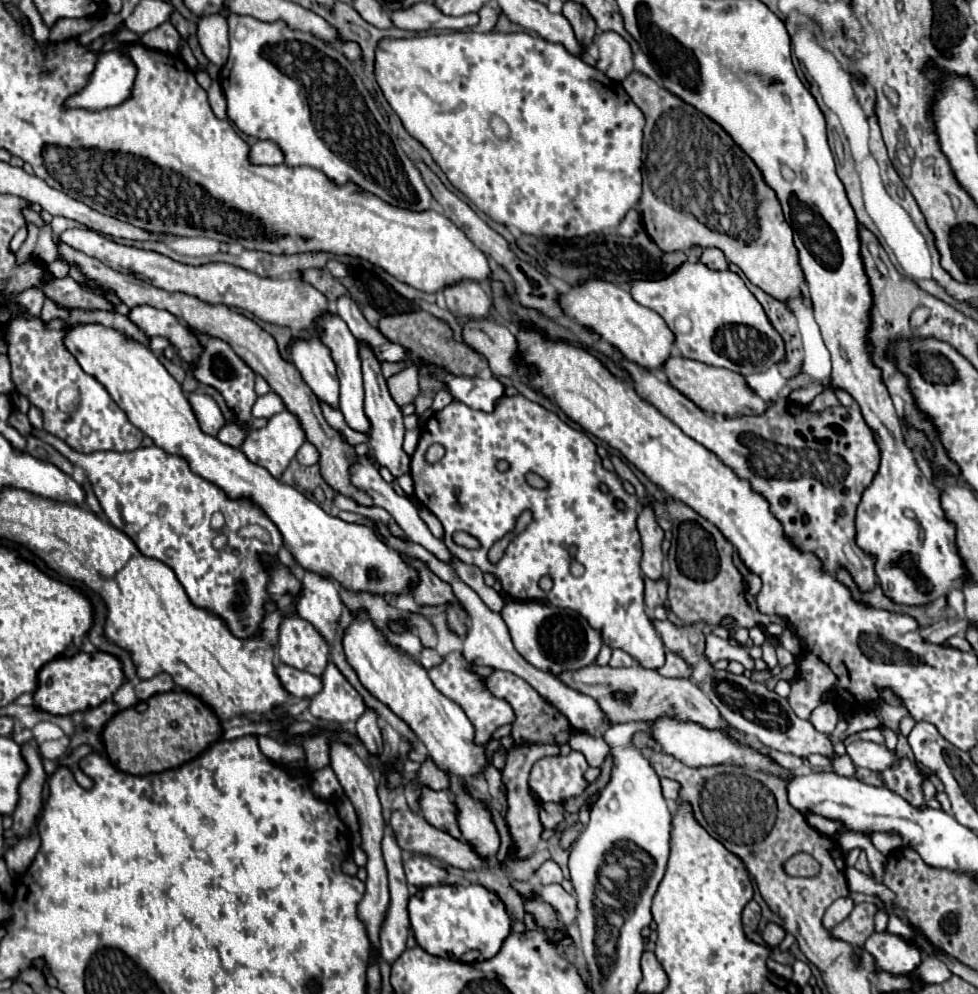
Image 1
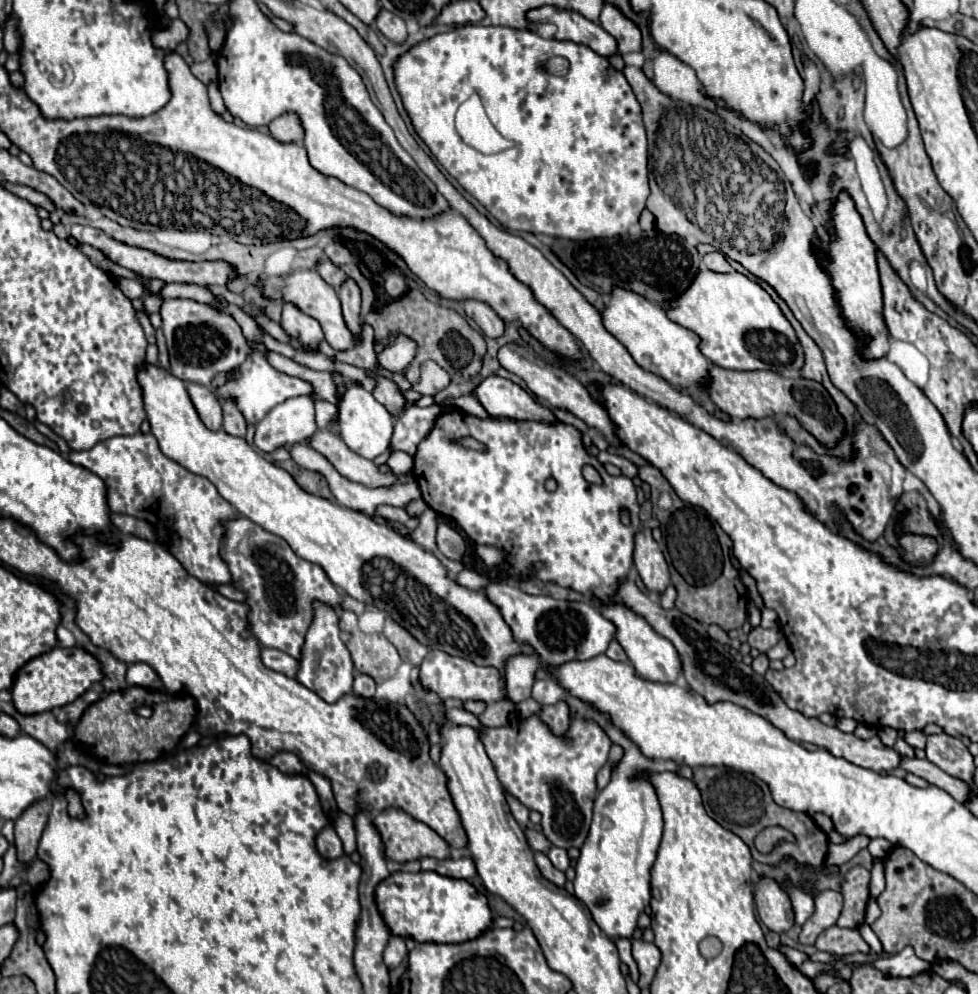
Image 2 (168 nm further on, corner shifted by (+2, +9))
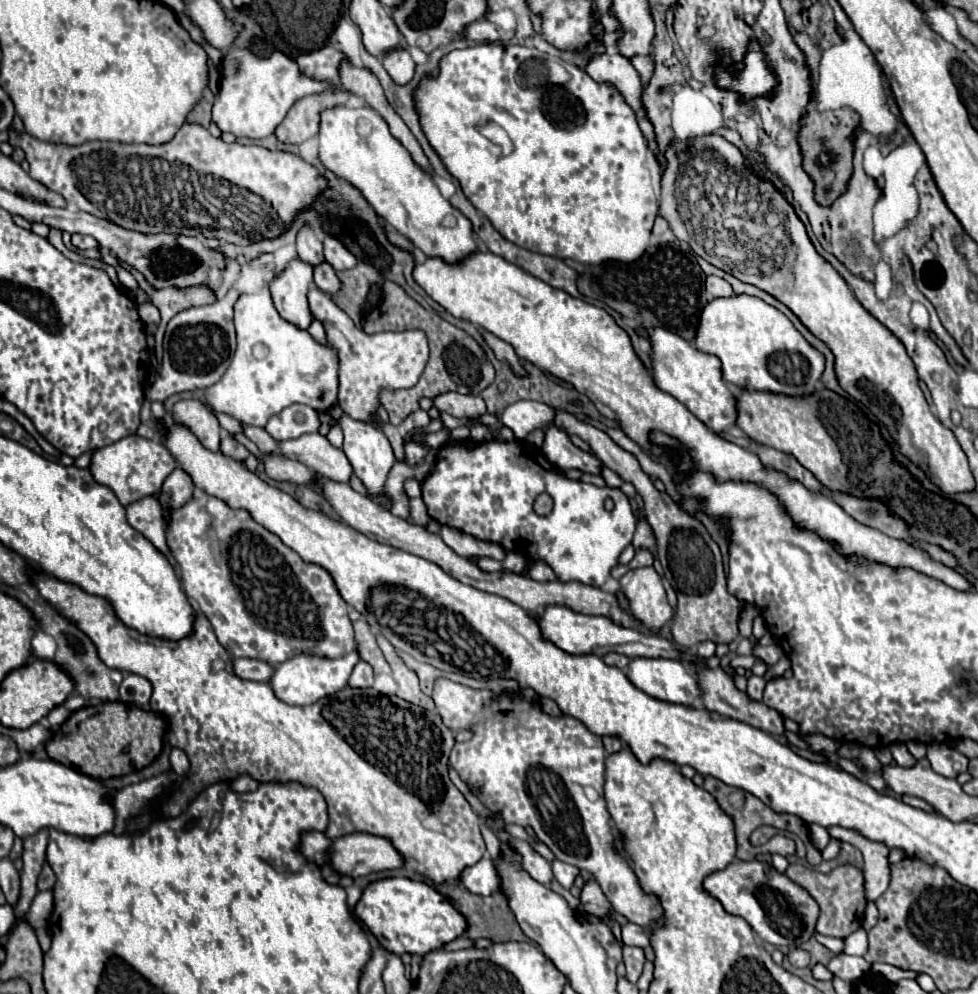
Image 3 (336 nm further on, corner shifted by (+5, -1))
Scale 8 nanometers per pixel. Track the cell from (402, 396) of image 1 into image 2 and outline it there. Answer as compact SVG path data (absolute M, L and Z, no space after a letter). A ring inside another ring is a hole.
M423 362L421 364L421 380L413 384L413 390L419 394L433 396L437 390L445 388L449 384L449 374L439 368L435 362Z

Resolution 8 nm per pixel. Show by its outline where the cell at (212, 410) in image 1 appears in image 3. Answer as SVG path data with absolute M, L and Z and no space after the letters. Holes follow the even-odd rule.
M196 398L178 400L170 412L174 424L186 426L204 448L218 452L220 450L220 424L216 416Z

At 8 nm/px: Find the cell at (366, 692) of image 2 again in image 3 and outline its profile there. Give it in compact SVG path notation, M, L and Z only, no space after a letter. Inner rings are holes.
M360 660L350 676L350 686L352 688L368 688L374 682L374 672L370 668L370 664L366 664L364 660Z

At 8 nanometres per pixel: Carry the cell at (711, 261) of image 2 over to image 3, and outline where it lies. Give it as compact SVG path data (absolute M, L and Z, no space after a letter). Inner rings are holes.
M708 276L706 278L706 292L712 298L728 298L728 296L732 296L732 286L718 276Z

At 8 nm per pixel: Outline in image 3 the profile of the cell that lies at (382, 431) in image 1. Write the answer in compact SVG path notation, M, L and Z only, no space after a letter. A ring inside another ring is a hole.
M326 260L322 264L318 264L318 266L314 266L314 282L324 292L340 290L340 280L338 280L334 268L330 268L330 264Z

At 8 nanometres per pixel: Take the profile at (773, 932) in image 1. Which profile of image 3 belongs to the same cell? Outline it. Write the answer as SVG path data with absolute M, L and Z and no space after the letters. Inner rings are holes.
M734 860L724 870L716 870L710 876L706 876L704 882L702 882L702 888L706 892L710 892L710 896L714 896L724 906L724 910L728 914L744 918L752 926L752 930L768 944L796 946L798 942L810 940L814 936L814 932L816 932L816 920L818 920L818 912L820 912L818 902L800 884L794 884L786 874L774 870L766 862L760 862L760 860L750 860L750 862Z

